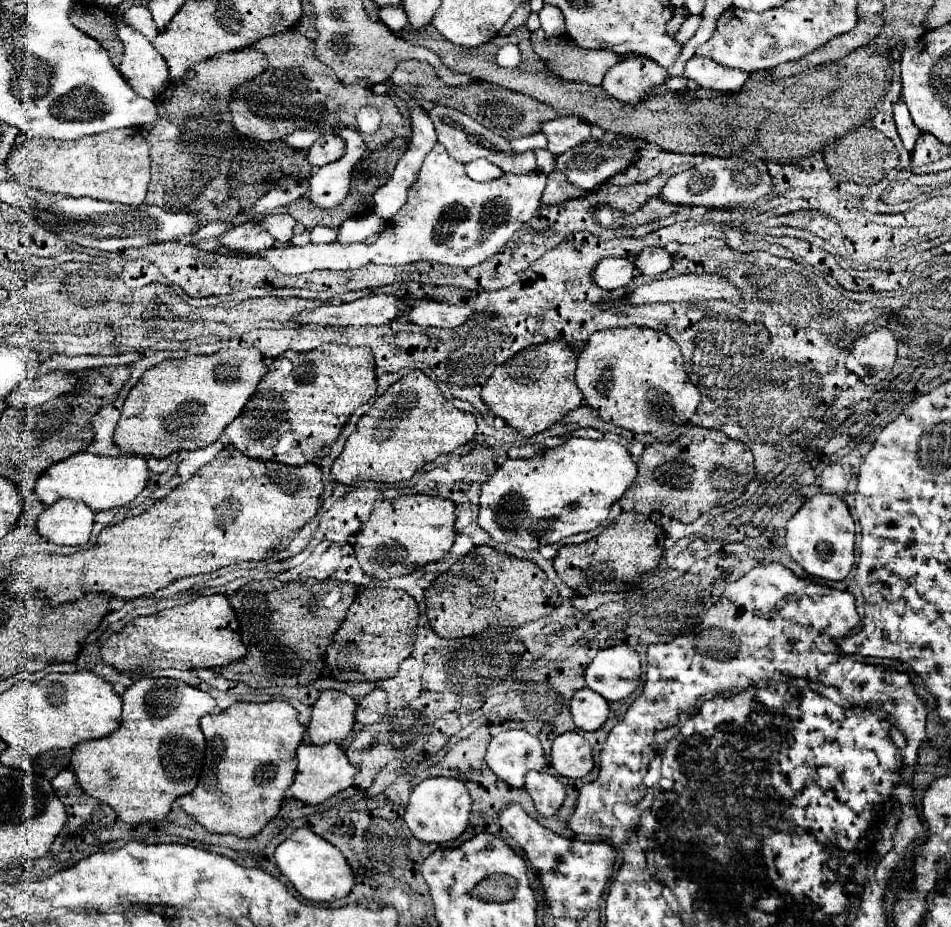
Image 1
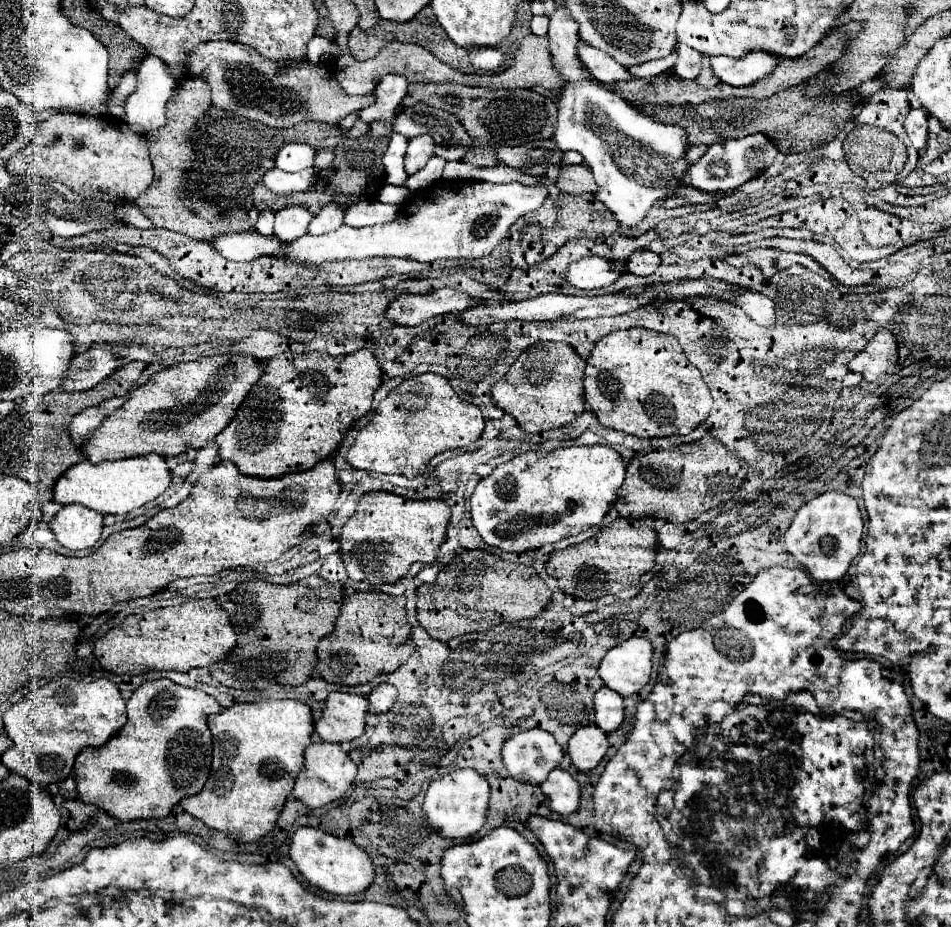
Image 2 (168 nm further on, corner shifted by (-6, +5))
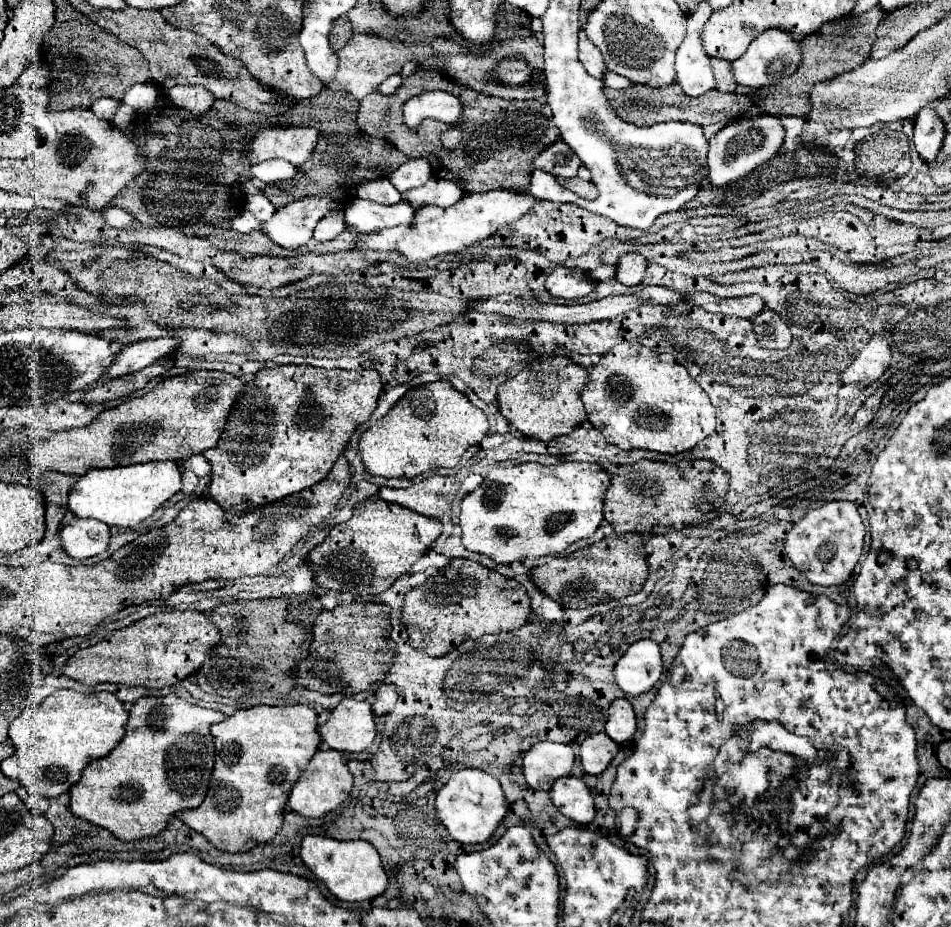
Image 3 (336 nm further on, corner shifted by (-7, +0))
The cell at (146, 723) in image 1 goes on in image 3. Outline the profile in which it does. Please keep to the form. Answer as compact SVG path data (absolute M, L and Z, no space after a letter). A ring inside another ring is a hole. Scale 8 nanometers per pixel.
M176 695L138 699L130 709L122 743L106 757L94 759L70 789L72 815L108 829L120 841L158 835L172 815L204 801L214 767L210 725L224 717L220 711L190 705Z

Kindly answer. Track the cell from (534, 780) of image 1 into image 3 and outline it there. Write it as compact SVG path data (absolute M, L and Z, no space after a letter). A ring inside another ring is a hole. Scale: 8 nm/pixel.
M570 775L558 779L550 791L550 797L562 815L580 825L588 825L596 815L594 797L580 777Z

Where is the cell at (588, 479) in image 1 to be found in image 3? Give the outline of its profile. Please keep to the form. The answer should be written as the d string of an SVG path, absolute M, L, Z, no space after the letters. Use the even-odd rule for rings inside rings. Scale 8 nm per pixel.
M564 461L558 465L522 463L494 467L482 485L460 503L462 545L472 553L490 557L498 565L562 553L600 527L608 487L610 475L596 463Z

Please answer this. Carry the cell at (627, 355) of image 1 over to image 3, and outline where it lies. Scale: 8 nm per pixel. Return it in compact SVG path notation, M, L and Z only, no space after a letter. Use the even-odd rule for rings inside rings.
M620 343L612 347L598 365L590 367L590 381L582 389L582 401L588 413L588 421L606 437L608 443L620 449L650 449L658 453L682 453L696 447L716 429L716 411L708 395L672 355L660 355L640 343Z

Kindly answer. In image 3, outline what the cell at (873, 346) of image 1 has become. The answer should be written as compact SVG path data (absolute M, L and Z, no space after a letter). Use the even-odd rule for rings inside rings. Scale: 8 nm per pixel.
M874 335L862 353L840 373L840 383L872 385L890 365L890 345L880 335Z

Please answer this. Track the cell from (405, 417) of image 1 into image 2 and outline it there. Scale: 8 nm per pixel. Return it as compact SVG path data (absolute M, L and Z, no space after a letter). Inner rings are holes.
M419 374L403 380L377 406L369 424L357 432L347 454L347 462L359 470L415 478L423 474L435 454L465 448L475 442L481 436L483 426L485 420L481 410L459 398L447 378L437 374Z

